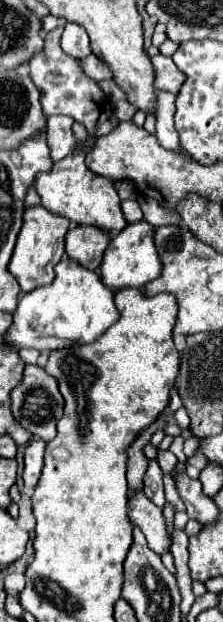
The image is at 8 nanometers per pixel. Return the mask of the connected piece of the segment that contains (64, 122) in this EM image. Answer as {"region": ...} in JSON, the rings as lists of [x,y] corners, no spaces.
{"region":[[[67,115],[48,117],[48,147],[52,161],[60,161],[70,155],[76,147],[76,139],[72,135],[74,119]]]}

